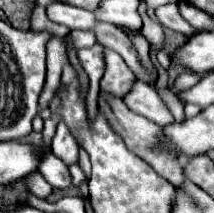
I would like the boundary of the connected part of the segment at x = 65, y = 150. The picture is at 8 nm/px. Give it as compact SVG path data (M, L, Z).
M61 121L57 125L57 131L55 131L55 137L51 141L51 151L65 161L65 165L71 165L71 163L77 163L77 153L79 153L79 147L77 147L77 141L73 139L69 127Z

